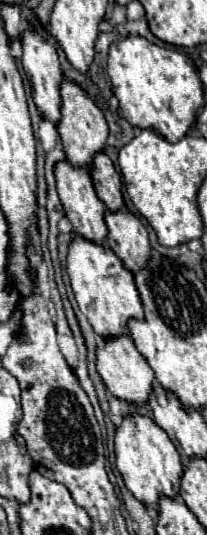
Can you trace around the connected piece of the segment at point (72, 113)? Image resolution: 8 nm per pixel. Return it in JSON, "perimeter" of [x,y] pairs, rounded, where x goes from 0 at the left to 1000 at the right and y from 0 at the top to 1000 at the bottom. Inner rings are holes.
{"perimeter":[[[333,148],[295,151],[295,222],[275,230],[275,245],[304,264],[324,301],[362,312],[430,308],[449,290],[498,279],[498,267],[517,260],[517,230],[498,207],[459,196],[459,189],[401,163],[382,163],[362,151]]]}

